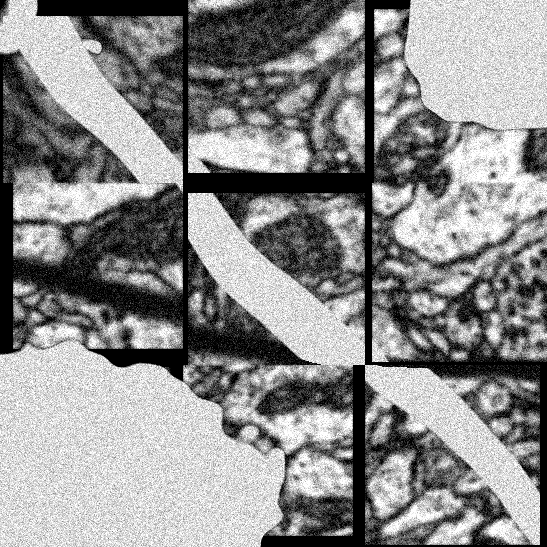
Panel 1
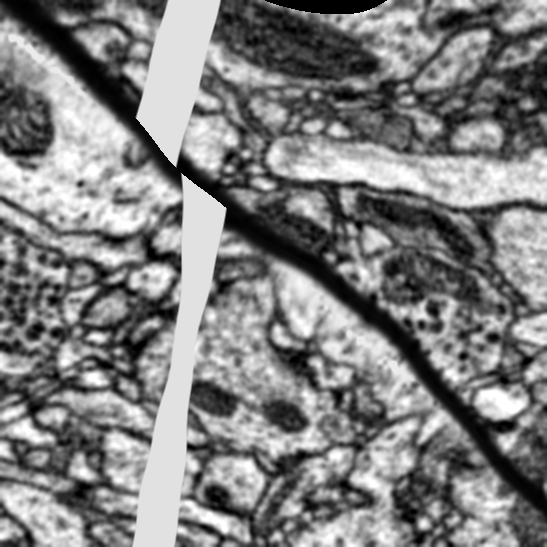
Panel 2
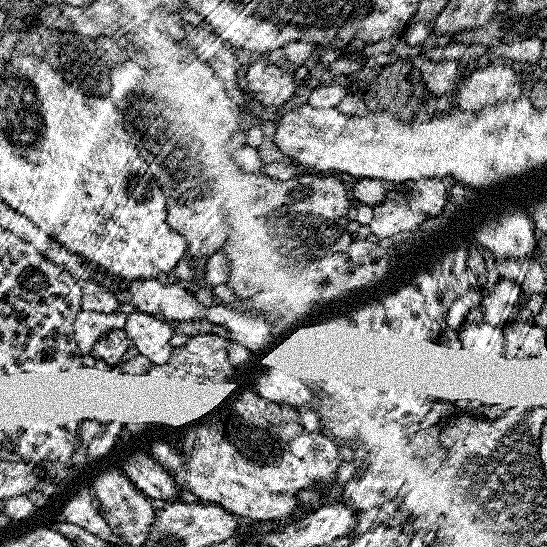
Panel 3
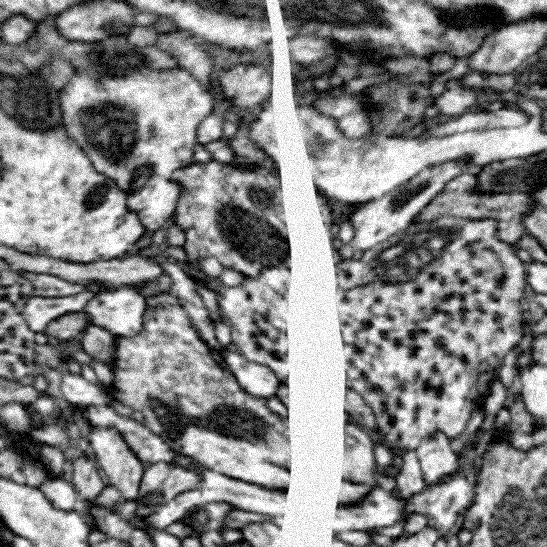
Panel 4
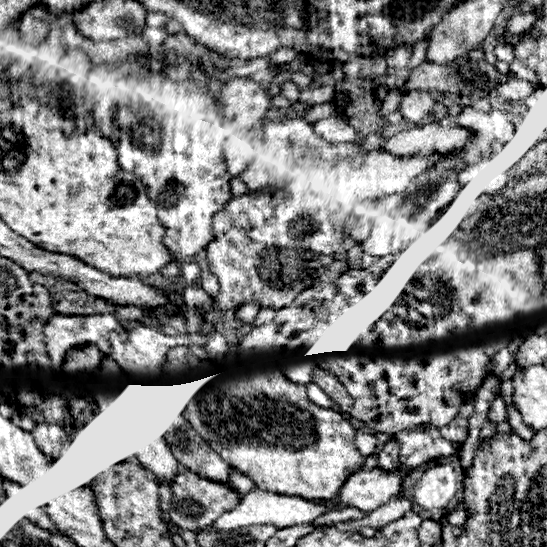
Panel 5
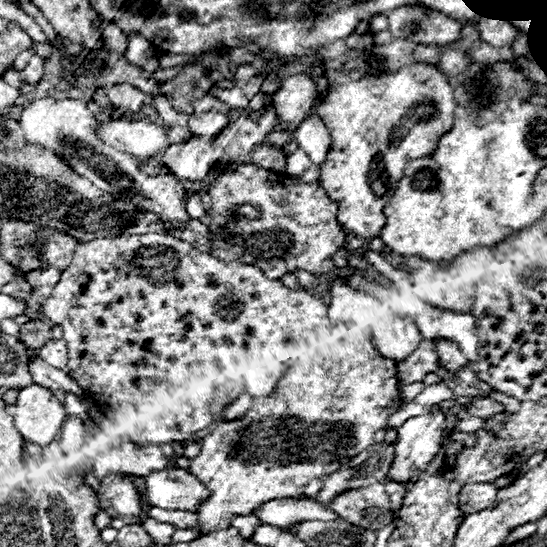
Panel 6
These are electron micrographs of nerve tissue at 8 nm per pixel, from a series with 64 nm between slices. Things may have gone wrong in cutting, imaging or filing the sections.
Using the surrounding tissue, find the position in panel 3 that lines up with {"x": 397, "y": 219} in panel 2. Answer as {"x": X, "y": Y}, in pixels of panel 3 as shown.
{"x": 413, "y": 206}

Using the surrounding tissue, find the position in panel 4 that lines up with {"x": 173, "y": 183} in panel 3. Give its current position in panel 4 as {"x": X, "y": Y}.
{"x": 125, "y": 177}

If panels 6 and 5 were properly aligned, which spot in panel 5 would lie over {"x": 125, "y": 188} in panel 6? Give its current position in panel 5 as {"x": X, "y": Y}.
{"x": 416, "y": 205}

